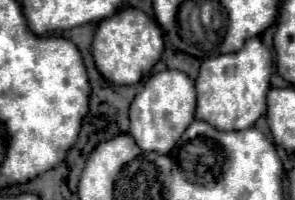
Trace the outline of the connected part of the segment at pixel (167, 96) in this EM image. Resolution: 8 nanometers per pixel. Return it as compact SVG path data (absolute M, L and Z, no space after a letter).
M164 70L152 74L130 104L130 136L134 136L136 144L146 152L168 154L176 146L188 124L194 120L194 108L194 80L190 80L180 70Z

